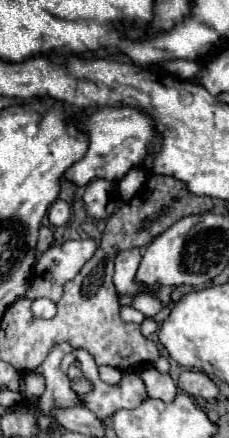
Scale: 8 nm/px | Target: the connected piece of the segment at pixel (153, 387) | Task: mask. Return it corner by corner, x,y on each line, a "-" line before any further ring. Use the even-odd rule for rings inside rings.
154,366
138,368
136,374
142,378
150,398
158,398
158,400
164,400
164,402
172,402
174,400
178,388
176,388
174,380
170,378
170,374
158,372

